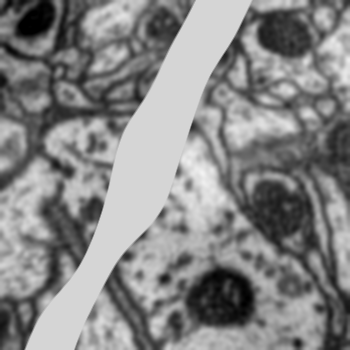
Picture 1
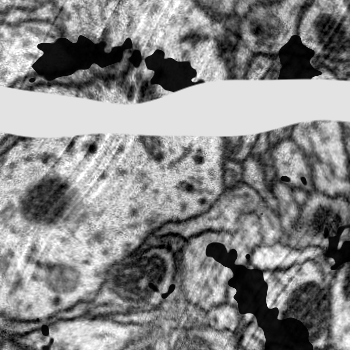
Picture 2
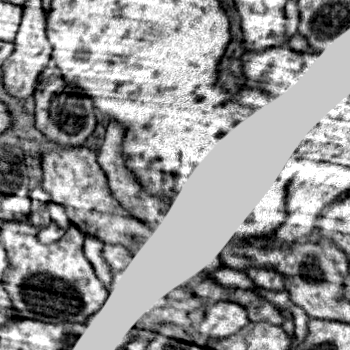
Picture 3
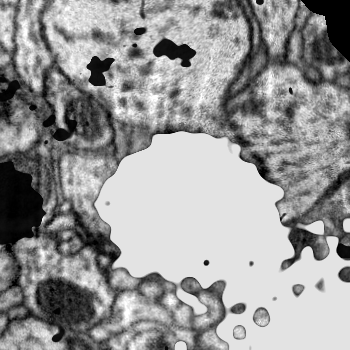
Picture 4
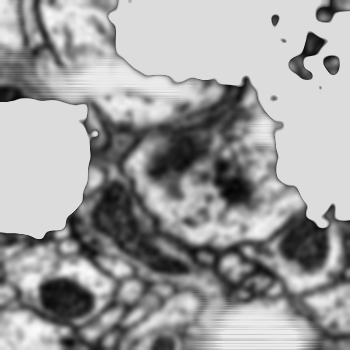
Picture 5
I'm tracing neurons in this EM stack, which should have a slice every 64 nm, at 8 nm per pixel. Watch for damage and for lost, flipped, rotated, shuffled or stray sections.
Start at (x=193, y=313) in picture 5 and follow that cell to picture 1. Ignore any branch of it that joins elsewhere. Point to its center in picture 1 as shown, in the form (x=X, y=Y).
(x=108, y=58)

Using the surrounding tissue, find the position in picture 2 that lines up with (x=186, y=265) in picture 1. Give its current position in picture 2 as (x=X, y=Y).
(x=100, y=174)

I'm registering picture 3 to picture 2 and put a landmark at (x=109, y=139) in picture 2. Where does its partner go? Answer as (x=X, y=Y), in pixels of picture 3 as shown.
(x=205, y=85)

